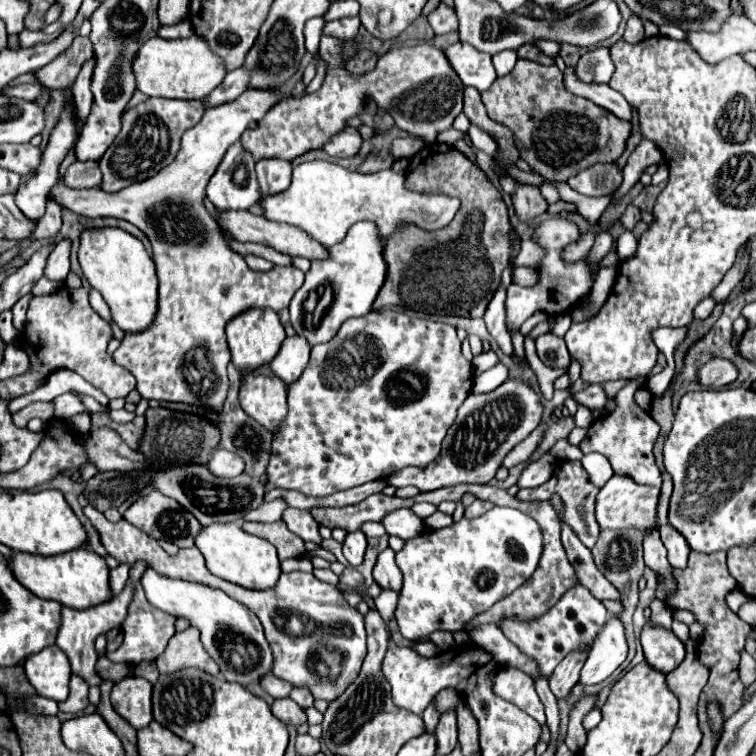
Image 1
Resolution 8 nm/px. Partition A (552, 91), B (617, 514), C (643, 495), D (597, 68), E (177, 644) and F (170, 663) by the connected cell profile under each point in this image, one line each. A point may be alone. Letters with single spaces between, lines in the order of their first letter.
A
B C
D
E F

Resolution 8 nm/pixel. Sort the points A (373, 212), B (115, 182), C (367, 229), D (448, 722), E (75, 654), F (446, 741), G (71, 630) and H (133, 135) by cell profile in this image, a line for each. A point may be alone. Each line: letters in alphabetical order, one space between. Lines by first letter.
A
B H
C
D F
E G

